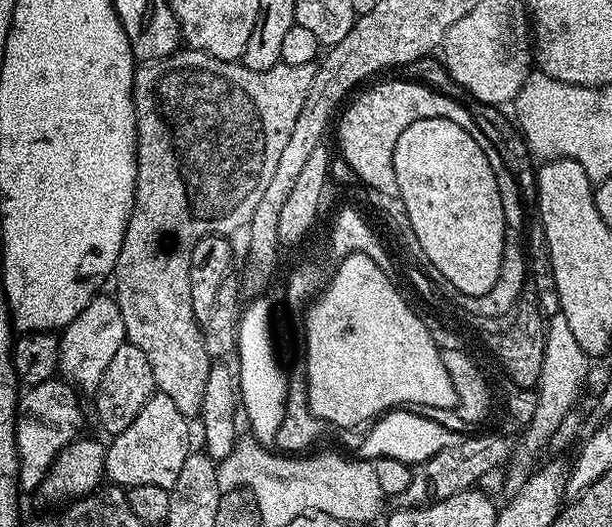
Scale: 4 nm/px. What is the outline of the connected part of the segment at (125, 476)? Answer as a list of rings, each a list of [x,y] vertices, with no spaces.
[[[156,393],[140,409],[136,421],[124,429],[124,433],[113,436],[106,448],[106,474],[111,484],[119,488],[135,487],[136,485],[160,485],[171,489],[176,485],[180,469],[184,461],[191,455],[190,427],[187,416],[176,409],[172,397]]]

